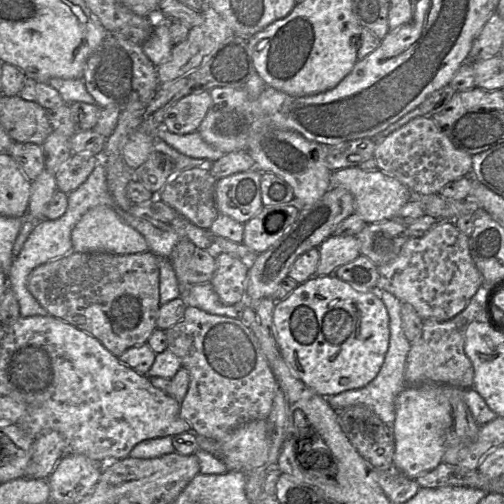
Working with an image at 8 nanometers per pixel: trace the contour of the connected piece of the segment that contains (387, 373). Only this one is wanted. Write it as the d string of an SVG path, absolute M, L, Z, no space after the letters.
M383 290L378 292L380 293L380 298L383 301L389 315L390 329L389 347L388 351L386 352L383 365L375 379L371 381L367 386L325 398L327 398L328 403L336 412L349 406L366 406L367 408L372 410L384 424L393 427L395 421L395 400L399 393L406 386L404 381L404 372L406 359L411 347L411 343L407 340L402 329L402 302L388 291Z

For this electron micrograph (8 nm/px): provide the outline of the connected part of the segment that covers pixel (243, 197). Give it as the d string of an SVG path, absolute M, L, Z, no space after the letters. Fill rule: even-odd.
M254 168L217 180L215 204L218 212L241 224L252 219L263 207L261 174Z

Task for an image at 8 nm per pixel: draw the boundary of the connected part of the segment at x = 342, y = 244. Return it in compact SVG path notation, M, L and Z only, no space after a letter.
M330 236L319 246L319 263L315 276L327 276L361 255L356 236Z

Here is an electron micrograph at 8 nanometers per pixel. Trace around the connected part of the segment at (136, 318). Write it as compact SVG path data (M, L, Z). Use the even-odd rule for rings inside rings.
M71 251L33 269L28 276L28 289L49 315L95 337L117 357L131 347L146 343L157 328L159 264L158 257L150 251L126 255Z

